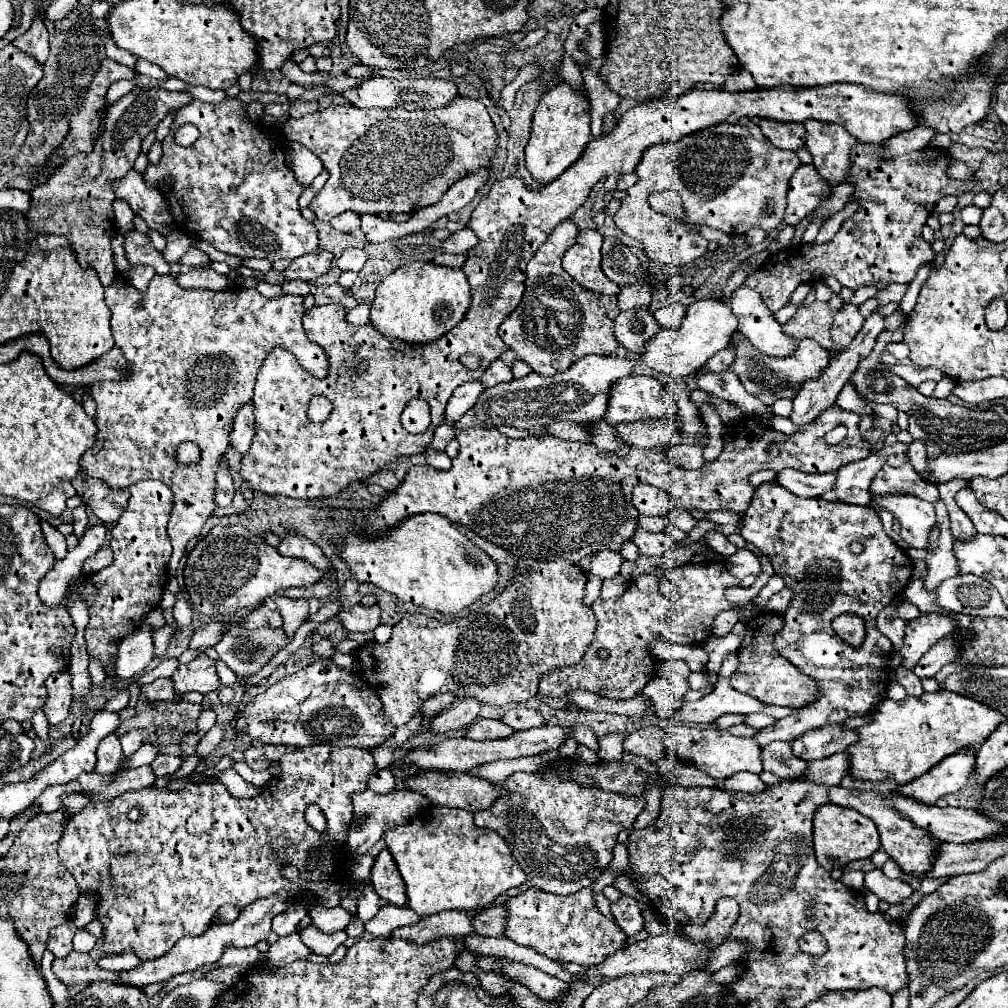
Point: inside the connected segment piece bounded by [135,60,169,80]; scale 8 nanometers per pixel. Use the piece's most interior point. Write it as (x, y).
(147, 68)

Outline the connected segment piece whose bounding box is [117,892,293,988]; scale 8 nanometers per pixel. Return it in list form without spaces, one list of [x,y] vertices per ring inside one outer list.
[[[279,892],[275,896],[261,898],[261,900],[253,902],[251,906],[243,908],[241,914],[239,914],[239,918],[235,922],[231,922],[231,924],[213,924],[203,936],[193,936],[193,938],[179,940],[179,944],[175,944],[175,948],[171,948],[171,952],[167,952],[159,960],[147,960],[147,962],[141,962],[133,970],[117,972],[117,982],[119,984],[139,986],[139,988],[143,988],[147,984],[153,984],[153,982],[167,982],[175,974],[181,974],[181,972],[187,972],[187,970],[197,970],[197,968],[201,968],[205,964],[211,964],[211,962],[219,960],[221,954],[225,952],[225,948],[231,948],[231,946],[237,946],[237,948],[255,946],[259,940],[265,940],[269,936],[269,932],[271,932],[271,920],[277,914],[285,912],[291,902],[293,902],[293,898],[287,892]]]

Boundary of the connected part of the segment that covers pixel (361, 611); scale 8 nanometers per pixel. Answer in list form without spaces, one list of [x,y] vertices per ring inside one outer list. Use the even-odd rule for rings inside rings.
[[[375,602],[373,606],[355,604],[351,610],[345,610],[339,614],[339,620],[343,622],[345,630],[351,632],[369,632],[375,626],[381,624],[381,608]]]

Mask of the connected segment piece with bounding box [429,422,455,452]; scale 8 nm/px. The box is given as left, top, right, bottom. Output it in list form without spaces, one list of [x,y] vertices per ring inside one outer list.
[[[439,424],[439,428],[435,428],[435,434],[433,434],[433,440],[431,440],[431,448],[433,450],[439,450],[439,452],[445,452],[445,446],[449,444],[449,440],[455,438],[455,430],[449,426],[449,424]]]

